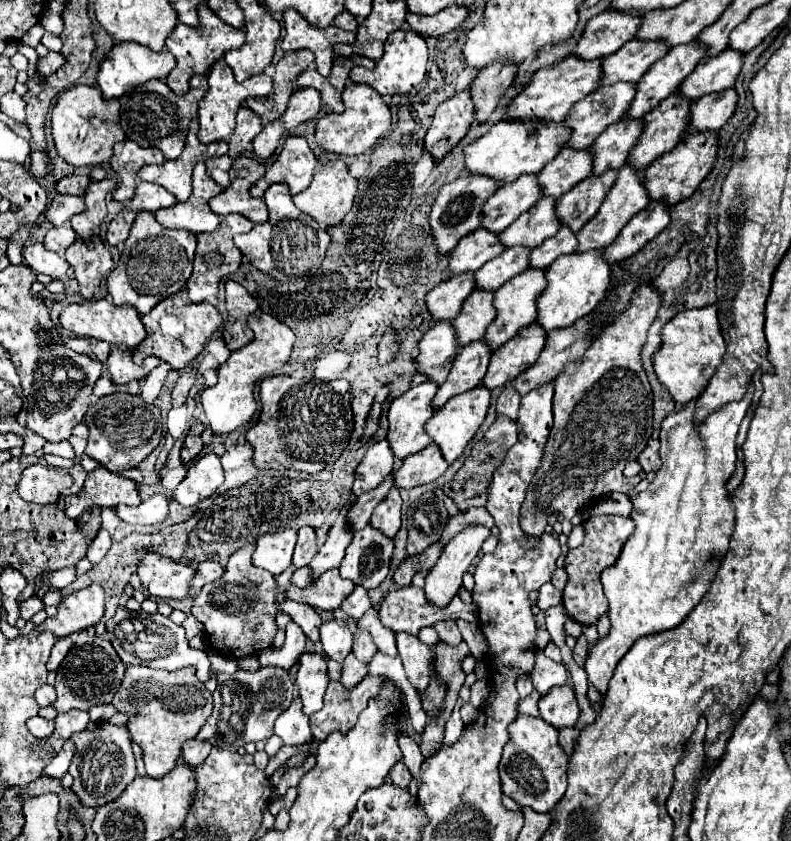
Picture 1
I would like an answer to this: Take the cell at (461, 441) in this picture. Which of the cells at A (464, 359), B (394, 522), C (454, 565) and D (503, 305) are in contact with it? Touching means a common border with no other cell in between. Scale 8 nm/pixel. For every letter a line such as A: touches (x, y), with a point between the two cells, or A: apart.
A: touches (457, 394)
B: apart
C: apart
D: apart

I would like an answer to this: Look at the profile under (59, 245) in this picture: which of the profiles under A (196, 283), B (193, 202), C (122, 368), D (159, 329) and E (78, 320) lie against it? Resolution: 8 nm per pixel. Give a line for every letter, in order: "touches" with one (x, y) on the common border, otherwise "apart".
A: apart
B: apart
C: apart
D: apart
E: apart

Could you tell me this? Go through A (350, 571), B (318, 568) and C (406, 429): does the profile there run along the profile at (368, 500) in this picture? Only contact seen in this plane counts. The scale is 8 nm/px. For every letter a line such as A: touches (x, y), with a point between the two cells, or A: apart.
A: touches (361, 528)
B: touches (345, 519)
C: apart

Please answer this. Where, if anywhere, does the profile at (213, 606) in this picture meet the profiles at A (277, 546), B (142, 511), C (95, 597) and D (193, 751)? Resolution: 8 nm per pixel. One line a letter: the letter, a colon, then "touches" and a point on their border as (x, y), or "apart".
A: touches (257, 566)
B: apart
C: apart
D: apart

